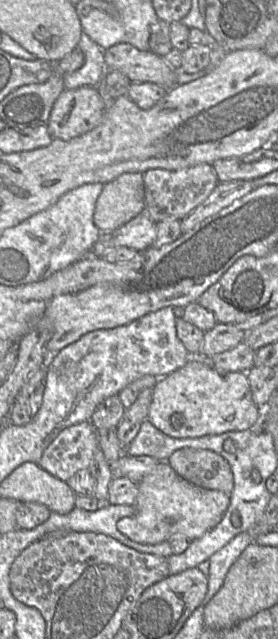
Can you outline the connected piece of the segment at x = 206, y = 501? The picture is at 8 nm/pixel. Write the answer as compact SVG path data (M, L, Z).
M158 461L137 486L135 515L121 518L116 525L122 534L137 543L158 544L168 541L175 534L182 534L190 541L199 538L222 520L230 503L228 494L188 482L166 461Z

